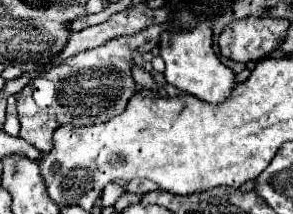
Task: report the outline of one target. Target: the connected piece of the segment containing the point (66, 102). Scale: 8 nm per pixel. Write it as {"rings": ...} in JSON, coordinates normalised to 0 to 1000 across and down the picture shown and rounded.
{"rings":[[[587,98],[553,117],[519,117],[457,164],[375,182],[348,220],[280,238],[177,322],[137,332],[55,444],[61,547],[75,575],[68,640],[89,650],[123,696],[137,696],[143,715],[157,715],[177,706],[184,687],[177,621],[191,612],[191,593],[225,575],[259,593],[321,584],[321,575],[355,575],[389,537],[410,537],[464,425],[464,388],[444,341],[451,238],[478,238],[478,248],[512,238],[539,201],[553,145],[601,145],[601,126]]]}

